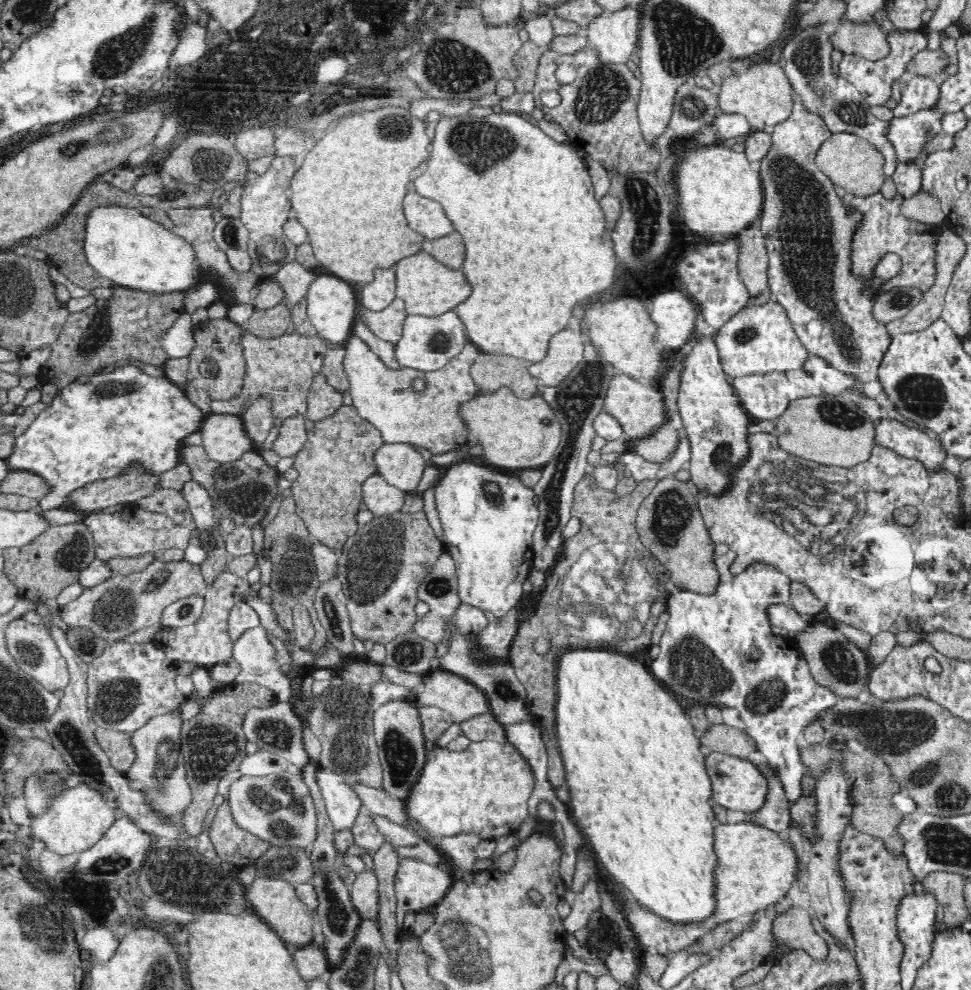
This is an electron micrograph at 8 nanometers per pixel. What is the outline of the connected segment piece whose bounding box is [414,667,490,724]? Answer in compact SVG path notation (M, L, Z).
M437 667L424 674L424 690L416 698L418 707L437 706L460 724L474 715L490 713L484 693L466 679Z

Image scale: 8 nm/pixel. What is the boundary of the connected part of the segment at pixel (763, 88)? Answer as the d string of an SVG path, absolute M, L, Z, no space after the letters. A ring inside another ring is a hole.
M762 60L750 64L742 74L728 76L720 84L717 104L720 112L744 116L752 130L768 132L772 126L776 126L776 122L783 121L791 113L792 87L785 70L778 63Z

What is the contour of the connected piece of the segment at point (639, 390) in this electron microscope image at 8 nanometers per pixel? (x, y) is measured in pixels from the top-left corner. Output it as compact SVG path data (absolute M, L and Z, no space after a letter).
M616 374L610 380L610 388L606 390L604 398L604 412L610 414L620 423L625 439L641 439L647 437L665 420L665 407L661 390L639 382L626 374Z

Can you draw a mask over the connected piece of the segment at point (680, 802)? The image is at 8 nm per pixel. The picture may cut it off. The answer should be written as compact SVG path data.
M592 641L589 645L566 645L559 650L559 657L556 658L556 676L555 677L555 690L556 690L556 700L553 702L553 723L550 726L551 734L555 734L555 738L558 744L558 751L561 755L561 759L563 760L563 767L565 768L565 778L566 784L568 784L568 790L570 793L570 806L572 806L572 814L580 824L580 828L584 831L584 836L588 837L590 840L590 847L592 850L596 852L596 856L598 856L598 860L602 862L602 866L606 869L606 872L612 878L617 880L619 884L624 884L626 889L630 891L630 894L634 896L634 898L638 898L638 903L640 905L644 905L644 907L648 907L650 911L654 911L656 915L660 915L660 917L664 917L666 921L670 921L670 923L680 923L680 925L687 925L688 923L701 923L704 919L711 917L713 912L715 911L715 885L716 881L714 881L714 872L716 872L716 864L717 856L715 855L714 849L714 813L712 813L712 800L711 800L711 790L712 790L712 781L709 774L706 772L705 767L705 756L702 754L700 749L698 749L700 745L700 741L694 735L694 729L692 728L691 720L688 719L687 714L684 713L684 707L678 706L676 704L676 700L666 692L666 687L660 684L660 681L654 680L654 675L650 670L650 666L648 666L648 657L646 657L646 653L640 652L640 650L635 650L633 653L630 651L622 651L622 649L618 649L618 647L614 647L612 642L603 642L594 643Z

